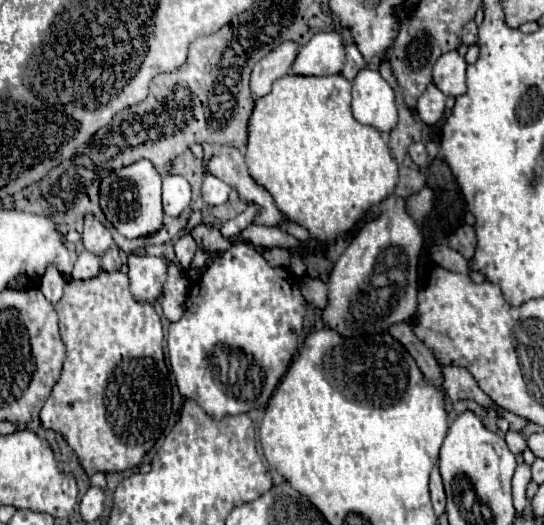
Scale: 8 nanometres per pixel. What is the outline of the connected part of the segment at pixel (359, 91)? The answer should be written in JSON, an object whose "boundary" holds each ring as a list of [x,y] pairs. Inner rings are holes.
{"boundary":[[[363,68],[353,80],[353,116],[361,124],[369,124],[381,132],[397,126],[395,94],[377,70]]]}

